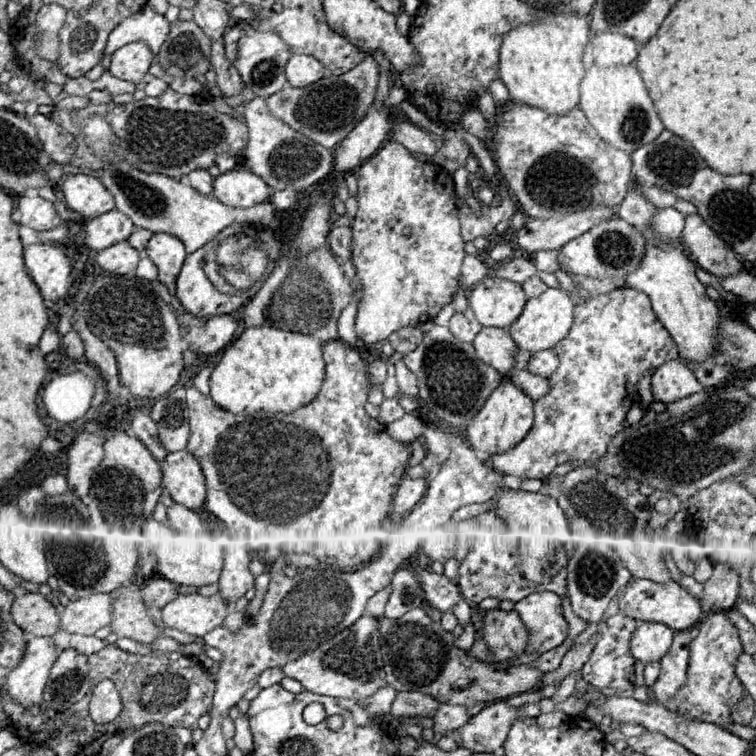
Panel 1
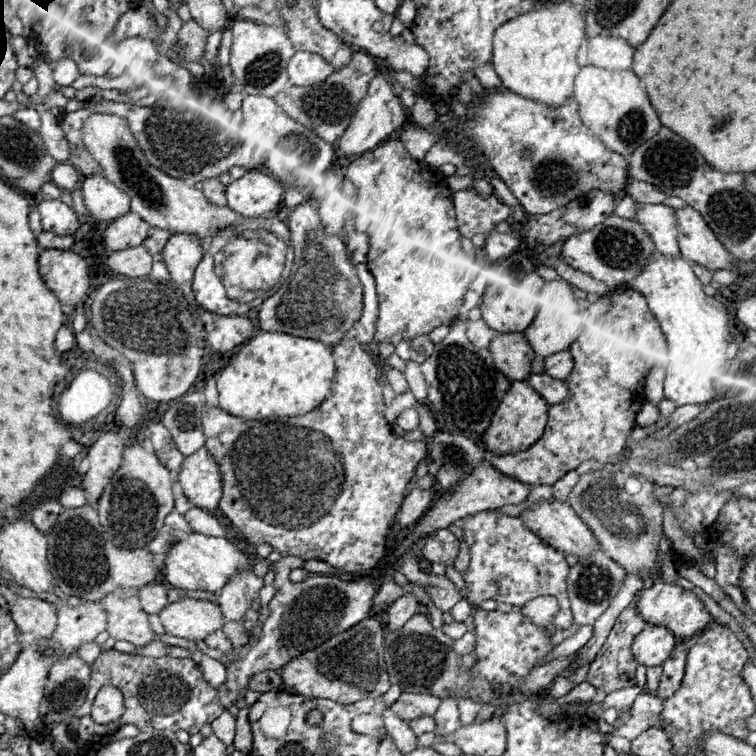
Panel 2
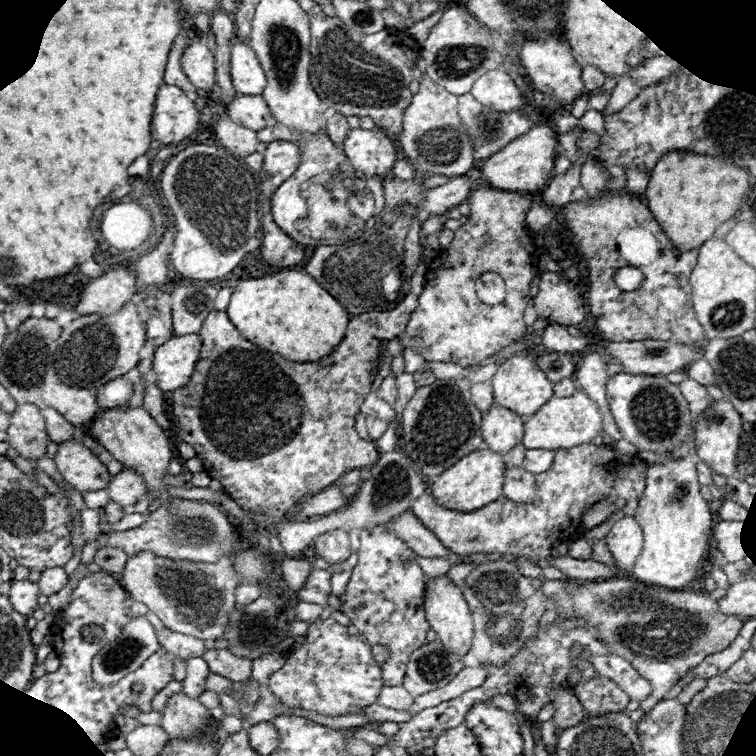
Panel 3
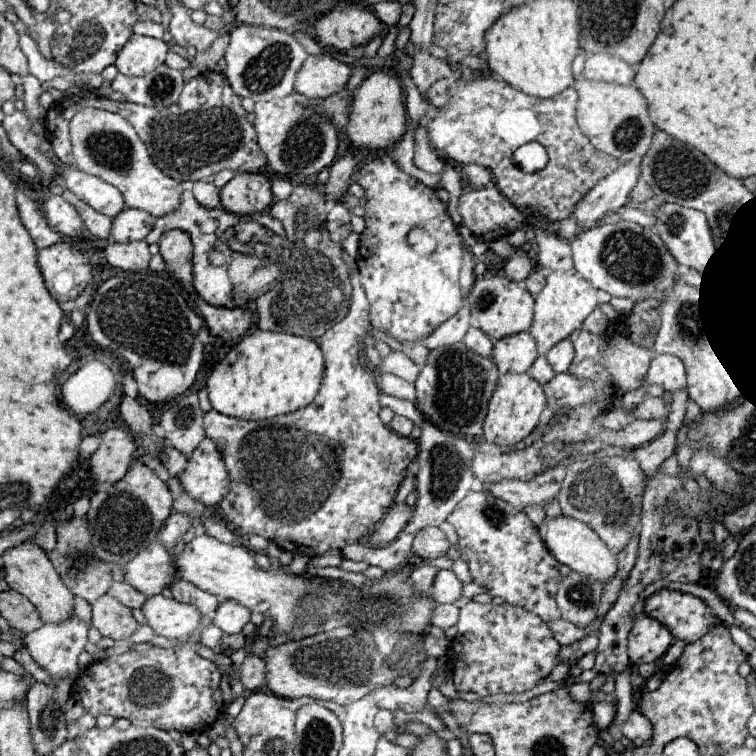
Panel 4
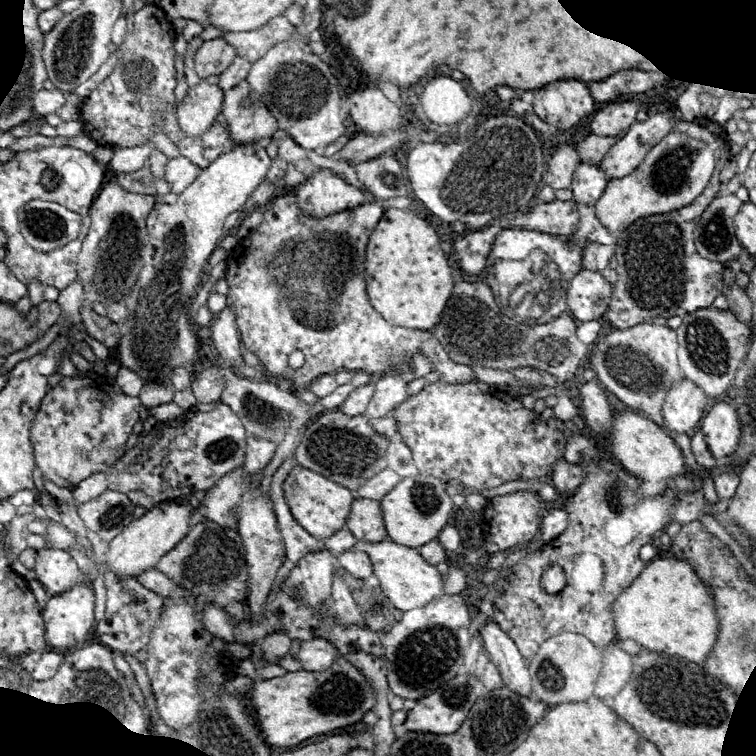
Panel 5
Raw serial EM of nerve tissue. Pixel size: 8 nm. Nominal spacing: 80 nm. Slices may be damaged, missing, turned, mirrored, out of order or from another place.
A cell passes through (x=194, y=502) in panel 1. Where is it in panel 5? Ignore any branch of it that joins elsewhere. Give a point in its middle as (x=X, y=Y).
(x=324, y=193)

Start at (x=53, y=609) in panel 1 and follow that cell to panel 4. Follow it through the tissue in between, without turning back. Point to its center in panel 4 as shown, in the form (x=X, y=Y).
(x=18, y=610)

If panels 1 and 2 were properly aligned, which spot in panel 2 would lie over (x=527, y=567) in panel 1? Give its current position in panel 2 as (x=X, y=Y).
(x=528, y=570)

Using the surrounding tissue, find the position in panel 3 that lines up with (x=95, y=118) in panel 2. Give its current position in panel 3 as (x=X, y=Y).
(x=282, y=0)

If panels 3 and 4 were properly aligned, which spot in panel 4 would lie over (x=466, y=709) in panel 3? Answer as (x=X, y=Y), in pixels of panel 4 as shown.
(x=634, y=606)

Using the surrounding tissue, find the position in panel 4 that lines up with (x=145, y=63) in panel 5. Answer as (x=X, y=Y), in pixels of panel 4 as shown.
(x=133, y=684)

